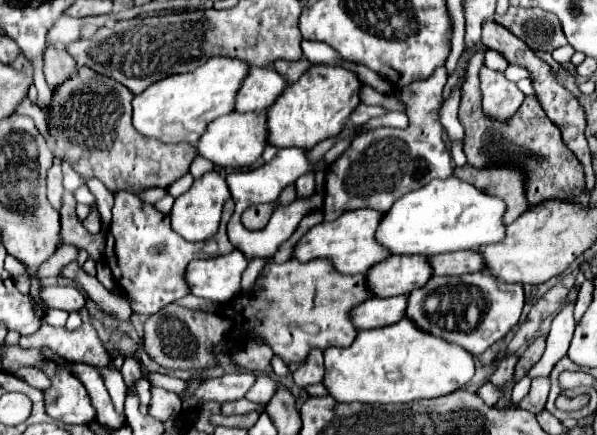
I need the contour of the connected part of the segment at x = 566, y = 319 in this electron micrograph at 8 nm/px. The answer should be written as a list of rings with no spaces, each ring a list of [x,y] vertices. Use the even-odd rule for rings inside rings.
[[[566,303],[564,309],[554,317],[550,335],[548,335],[548,347],[546,347],[542,359],[526,373],[526,377],[536,379],[536,377],[550,375],[552,367],[568,353],[568,347],[570,347],[570,341],[574,335],[574,327],[576,327],[572,311],[574,311],[574,303]]]

